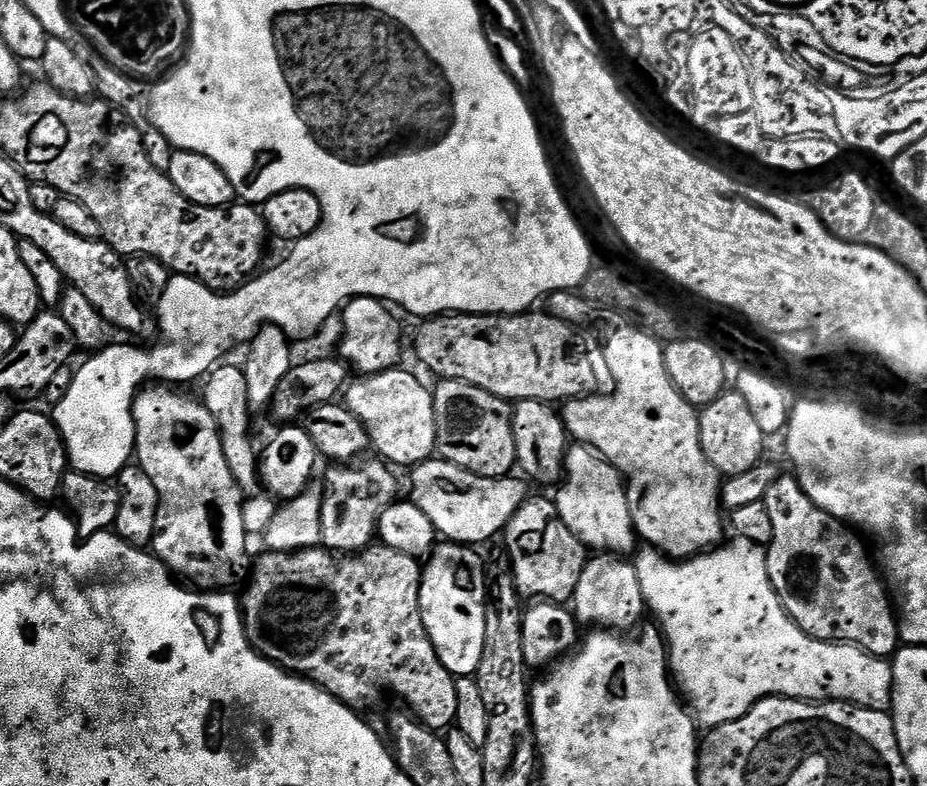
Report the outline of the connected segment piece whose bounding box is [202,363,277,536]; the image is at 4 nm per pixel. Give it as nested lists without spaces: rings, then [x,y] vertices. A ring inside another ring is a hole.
[[[228,363],[219,365],[209,373],[202,403],[210,411],[215,424],[219,428],[222,438],[223,454],[226,455],[227,465],[234,474],[239,488],[243,490],[247,500],[243,508],[244,528],[254,536],[261,535],[273,520],[277,505],[273,503],[269,495],[264,493],[263,485],[259,477],[259,459],[257,449],[252,448],[252,442],[248,434],[250,430],[250,418],[252,411],[249,406],[249,395],[247,393],[246,378],[243,369]]]

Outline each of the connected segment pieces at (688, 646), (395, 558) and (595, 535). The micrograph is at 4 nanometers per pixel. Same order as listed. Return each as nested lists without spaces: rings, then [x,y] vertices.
[[[732,538],[719,546],[701,552],[700,555],[691,558],[669,558],[663,552],[655,550],[644,550],[638,559],[638,571],[642,582],[642,594],[649,613],[656,615],[655,623],[664,634],[668,646],[668,662],[671,675],[678,685],[679,691],[686,697],[694,719],[701,729],[711,730],[722,726],[726,722],[734,722],[742,718],[760,700],[765,700],[767,696],[785,696],[791,700],[810,700],[819,702],[821,700],[837,700],[843,704],[857,704],[860,708],[873,708],[879,712],[888,712],[892,702],[892,665],[883,656],[875,656],[866,650],[862,650],[857,644],[845,644],[843,642],[829,642],[827,640],[816,640],[812,636],[807,636],[792,621],[788,611],[784,608],[784,603],[778,598],[774,586],[770,582],[768,573],[768,554],[761,545]]]
[[[323,546],[314,548],[303,548],[301,552],[274,552],[271,550],[261,551],[256,565],[251,565],[250,575],[247,577],[248,589],[242,595],[242,611],[244,614],[244,629],[248,634],[248,641],[252,643],[260,655],[268,660],[273,660],[280,668],[286,669],[304,679],[317,684],[319,688],[325,688],[329,694],[336,697],[349,706],[364,704],[371,696],[379,692],[393,692],[400,700],[405,700],[412,709],[411,715],[419,720],[425,728],[433,730],[448,730],[456,723],[456,711],[458,710],[458,690],[456,689],[457,677],[442,666],[434,646],[430,642],[430,634],[426,634],[426,626],[422,622],[422,610],[420,609],[420,578],[422,575],[422,564],[415,556],[407,556],[393,548],[383,546],[369,546],[359,554],[333,555],[329,549]]]
[[[576,442],[569,447],[564,456],[564,474],[558,491],[554,507],[562,522],[566,522],[566,530],[581,540],[585,549],[628,554],[638,544],[636,528],[632,524],[633,503],[624,477],[609,460],[588,445]]]

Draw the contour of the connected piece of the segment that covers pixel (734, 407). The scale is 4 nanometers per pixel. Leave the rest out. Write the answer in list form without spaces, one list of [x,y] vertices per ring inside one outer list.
[[[725,390],[714,402],[698,412],[700,418],[700,441],[706,458],[720,472],[721,477],[737,476],[761,463],[766,437],[758,426],[746,398],[735,390]]]

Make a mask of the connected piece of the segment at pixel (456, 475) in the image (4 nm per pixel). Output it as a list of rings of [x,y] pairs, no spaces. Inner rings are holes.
[[[439,458],[424,460],[411,472],[411,503],[416,504],[426,518],[430,518],[445,541],[454,544],[481,546],[491,536],[499,537],[527,505],[524,503],[528,500],[529,485],[523,479],[515,480],[512,474],[497,480],[482,478],[478,474],[470,474],[470,470],[462,470],[462,466],[454,466],[454,462]]]

